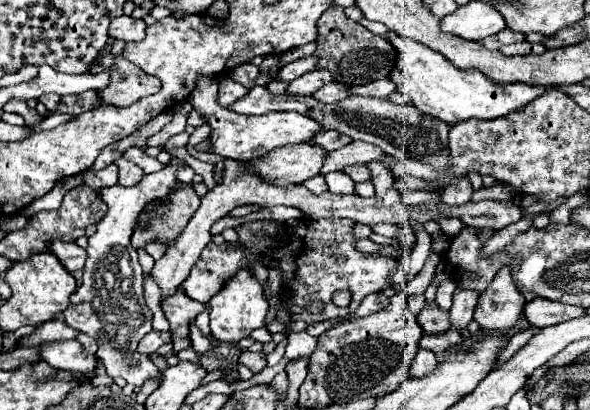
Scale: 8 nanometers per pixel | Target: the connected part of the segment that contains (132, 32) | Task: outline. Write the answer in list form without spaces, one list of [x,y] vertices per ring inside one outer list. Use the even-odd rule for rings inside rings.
[[[132,16],[114,18],[114,22],[110,24],[110,36],[120,38],[124,42],[138,42],[146,36],[146,22],[140,18],[136,20]]]

